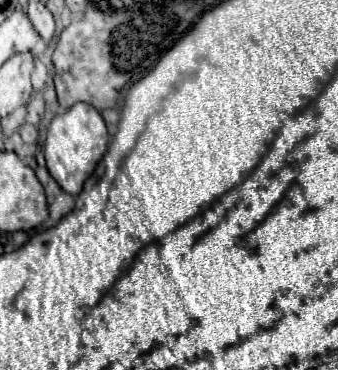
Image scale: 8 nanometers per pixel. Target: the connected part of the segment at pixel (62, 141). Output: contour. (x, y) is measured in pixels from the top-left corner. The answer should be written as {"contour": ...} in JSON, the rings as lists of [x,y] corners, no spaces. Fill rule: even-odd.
{"contour":[[[75,103],[67,113],[57,115],[49,125],[45,141],[45,161],[51,177],[69,195],[79,195],[83,181],[95,171],[97,163],[105,155],[107,143],[109,133],[99,111],[93,109],[89,103]]]}

